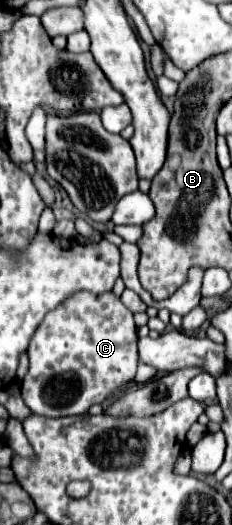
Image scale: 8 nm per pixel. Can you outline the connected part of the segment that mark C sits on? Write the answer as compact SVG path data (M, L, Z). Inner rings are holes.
M82 293L74 295L74 299L66 299L56 311L50 311L34 339L28 347L30 369L22 381L22 399L30 407L32 413L42 417L66 417L66 415L82 415L94 403L102 403L116 389L128 385L136 375L138 351L136 351L136 325L130 309L122 305L122 301L114 293Z

